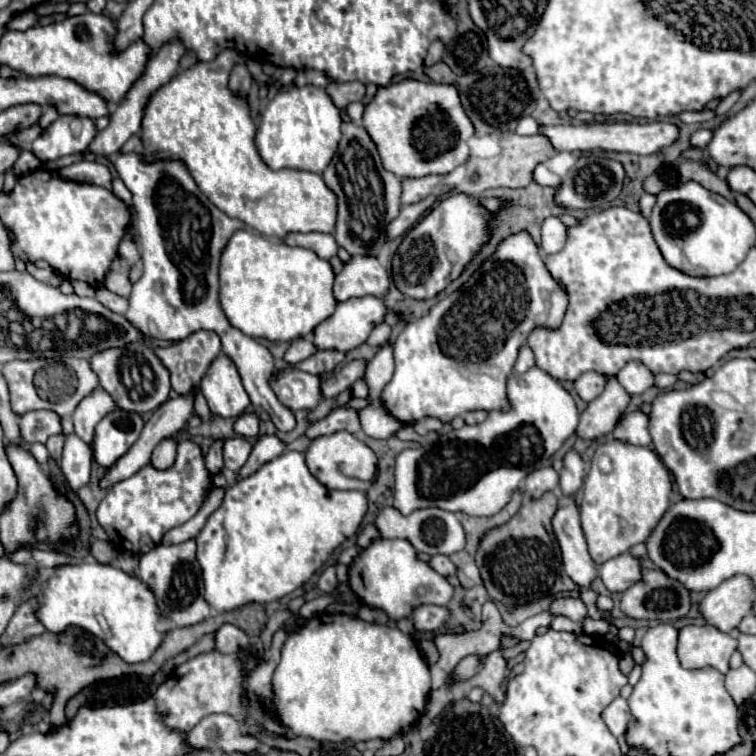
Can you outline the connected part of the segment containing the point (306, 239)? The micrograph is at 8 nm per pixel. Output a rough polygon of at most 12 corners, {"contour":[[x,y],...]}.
{"contour":[[293,233],[287,245],[313,249],[321,259],[337,255],[339,245],[327,233]]}

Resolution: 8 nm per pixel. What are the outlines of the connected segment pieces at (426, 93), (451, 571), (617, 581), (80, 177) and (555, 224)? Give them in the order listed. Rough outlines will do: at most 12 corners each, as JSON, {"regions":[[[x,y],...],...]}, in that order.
{"regions":[[[453,85],[379,87],[363,127],[399,179],[451,173],[473,123]],[[433,555],[429,565],[443,577],[455,575],[457,567],[445,555]],[[625,553],[601,563],[599,575],[611,593],[623,593],[641,569]],[[97,161],[73,163],[59,173],[71,181],[112,189],[109,167]],[[549,217],[541,231],[541,249],[545,255],[563,249],[567,227]]]}

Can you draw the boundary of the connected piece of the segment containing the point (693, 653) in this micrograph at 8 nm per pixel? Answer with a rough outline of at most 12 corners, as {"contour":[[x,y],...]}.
{"contour":[[711,625],[679,631],[677,655],[689,669],[729,671],[737,639]]}

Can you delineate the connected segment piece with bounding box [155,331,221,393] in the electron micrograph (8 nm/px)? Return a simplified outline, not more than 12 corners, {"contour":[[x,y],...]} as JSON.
{"contour":[[195,331],[179,343],[155,349],[177,393],[193,389],[221,339]]}

